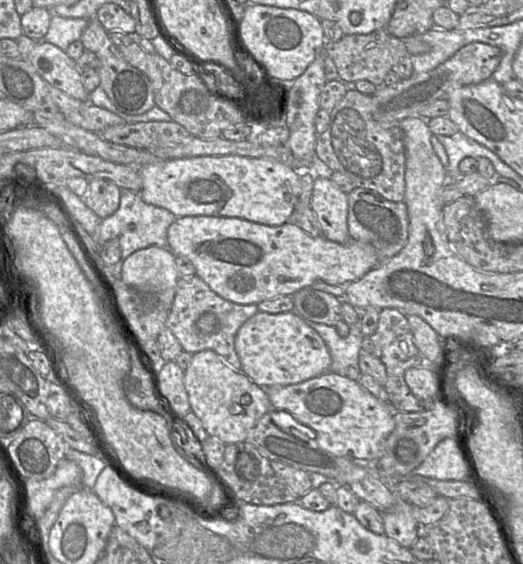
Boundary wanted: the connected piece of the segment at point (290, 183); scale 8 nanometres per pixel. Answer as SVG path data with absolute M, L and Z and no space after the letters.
M239 155L195 156L153 162L139 169L143 186L139 195L144 202L165 208L176 217L237 217L255 223L280 226L291 221L300 195L300 172L276 159Z

